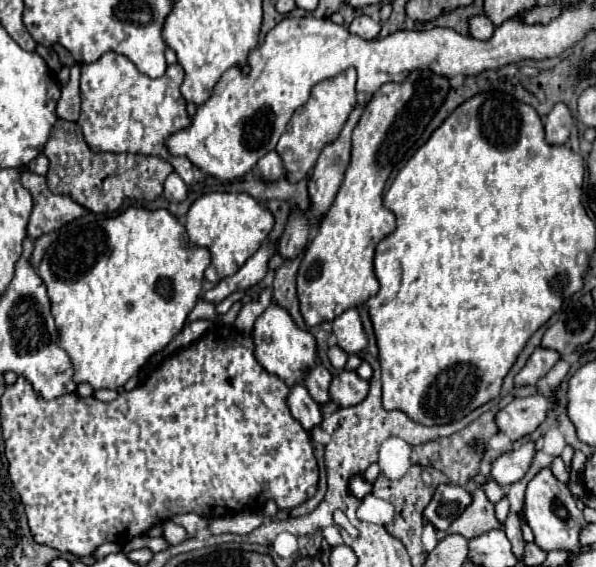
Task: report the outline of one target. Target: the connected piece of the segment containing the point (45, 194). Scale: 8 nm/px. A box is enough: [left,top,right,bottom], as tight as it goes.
[20,171,88,239]

